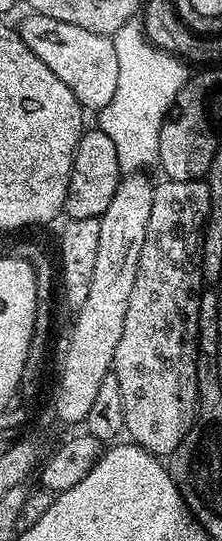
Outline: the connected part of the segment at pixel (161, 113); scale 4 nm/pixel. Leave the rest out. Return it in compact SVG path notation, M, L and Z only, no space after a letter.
M137 16L127 20L112 39L119 62L119 84L115 84L115 96L111 96L109 103L96 115L96 125L115 140L115 152L119 152L122 171L133 172L140 167L137 166L140 162L145 166L157 162L159 128L187 81L186 63L148 41L142 19Z

